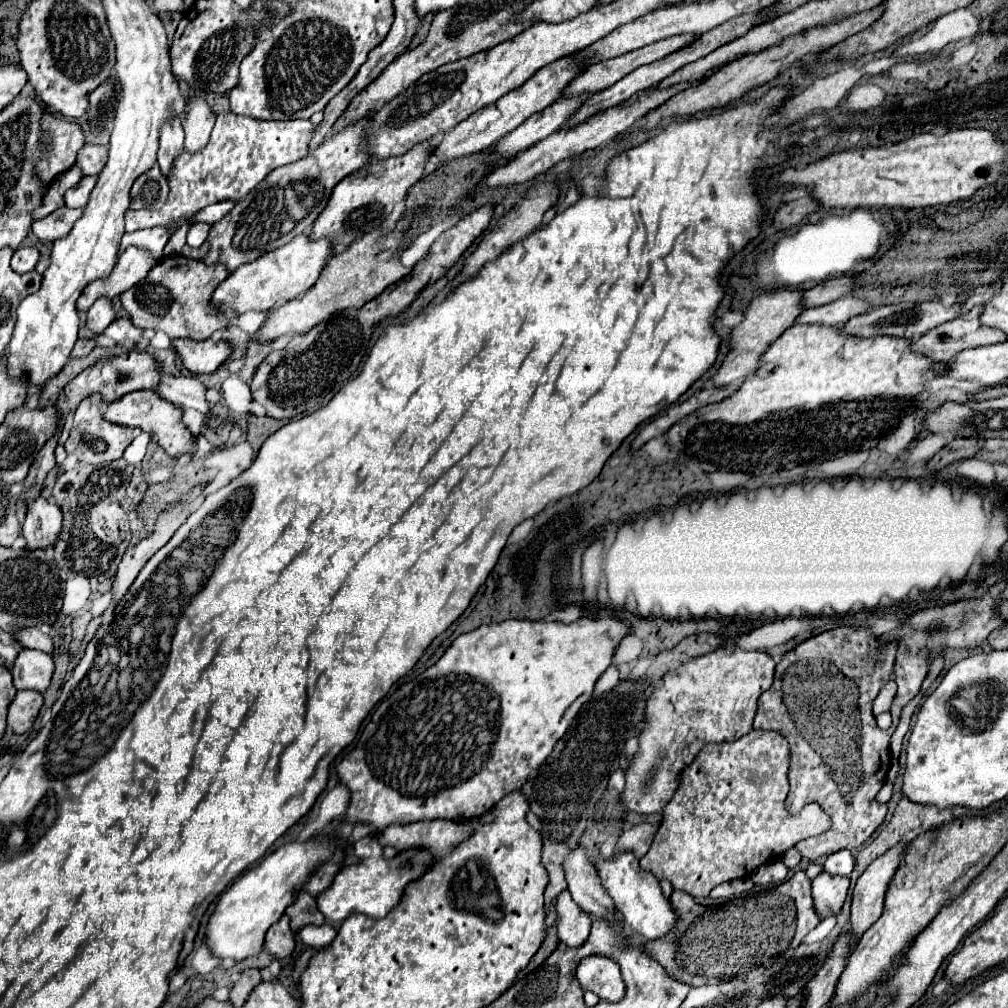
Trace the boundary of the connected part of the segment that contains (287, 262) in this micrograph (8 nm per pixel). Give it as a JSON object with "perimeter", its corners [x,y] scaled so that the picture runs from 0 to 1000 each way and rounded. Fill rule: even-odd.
{"perimeter":[[[303,232],[293,234],[287,242],[261,252],[259,256],[255,256],[253,260],[241,262],[237,264],[233,270],[229,270],[225,274],[225,278],[221,278],[211,294],[209,294],[209,304],[217,310],[247,310],[247,308],[269,308],[271,304],[279,300],[287,300],[299,292],[303,292],[316,276],[318,268],[322,266],[324,258],[328,254],[326,248],[326,240],[314,238],[314,240],[307,240]]]}

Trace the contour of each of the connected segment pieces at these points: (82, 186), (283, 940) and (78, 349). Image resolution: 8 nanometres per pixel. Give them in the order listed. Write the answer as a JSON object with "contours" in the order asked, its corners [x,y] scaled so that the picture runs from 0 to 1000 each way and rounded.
{"contours":[[[[82,175],[76,185],[68,187],[64,190],[64,204],[68,204],[68,206],[84,206],[94,181],[96,181],[96,175]]],[[[281,907],[279,913],[265,923],[263,940],[265,940],[273,950],[285,950],[285,948],[291,944],[291,940],[293,940],[293,927],[289,925],[285,907]]],[[[76,337],[72,349],[70,349],[70,355],[80,355],[80,353],[86,353],[92,345],[96,343],[94,337]]]]}

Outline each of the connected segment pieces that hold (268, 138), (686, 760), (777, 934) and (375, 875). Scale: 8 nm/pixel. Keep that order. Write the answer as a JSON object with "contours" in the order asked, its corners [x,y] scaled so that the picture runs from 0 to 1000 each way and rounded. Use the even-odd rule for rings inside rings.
{"contours":[[[[231,111],[217,113],[209,131],[207,143],[193,153],[182,151],[174,161],[168,175],[168,196],[160,208],[126,208],[124,210],[124,230],[168,224],[180,218],[172,226],[170,236],[164,244],[164,254],[178,252],[184,244],[184,234],[189,224],[189,216],[207,202],[219,198],[241,198],[247,188],[251,188],[269,169],[303,157],[307,151],[309,135],[313,133],[313,123],[309,119],[251,119],[245,115],[235,115]]],[[[711,643],[699,651],[688,653],[686,657],[674,661],[668,669],[660,669],[658,679],[642,694],[640,716],[636,718],[634,726],[634,744],[620,762],[622,778],[616,786],[616,798],[620,800],[620,804],[632,808],[656,806],[656,802],[670,788],[678,762],[689,754],[697,740],[727,736],[743,728],[747,724],[751,692],[763,683],[763,679],[767,677],[767,669],[769,659],[763,649],[755,645],[741,647],[735,643]]],[[[797,863],[777,877],[763,881],[759,887],[735,889],[715,899],[695,899],[684,887],[668,883],[666,899],[672,905],[670,921],[654,933],[640,935],[638,942],[652,952],[664,968],[682,978],[713,976],[737,968],[785,940],[787,931],[789,937],[795,935],[795,931],[813,917],[805,891],[805,875]],[[691,942],[699,942],[699,946],[693,948]]],[[[362,829],[354,834],[349,845],[358,852],[358,855],[340,861],[332,869],[330,877],[314,889],[314,901],[322,909],[322,915],[330,919],[336,919],[348,907],[382,911],[384,905],[396,895],[402,883],[402,877],[408,873],[414,873],[430,857],[430,849],[426,847],[426,843],[416,843],[416,841],[396,845],[392,851],[382,853],[380,843],[372,829]]]]}

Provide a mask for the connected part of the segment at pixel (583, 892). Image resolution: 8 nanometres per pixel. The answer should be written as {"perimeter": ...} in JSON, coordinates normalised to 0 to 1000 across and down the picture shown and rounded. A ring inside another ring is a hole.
{"perimeter":[[[578,839],[570,841],[570,845],[566,845],[563,853],[559,853],[559,863],[563,869],[563,883],[580,905],[584,905],[590,911],[606,911],[610,907],[602,903],[608,901],[608,893],[598,883],[596,873],[586,853],[582,851]]]}

